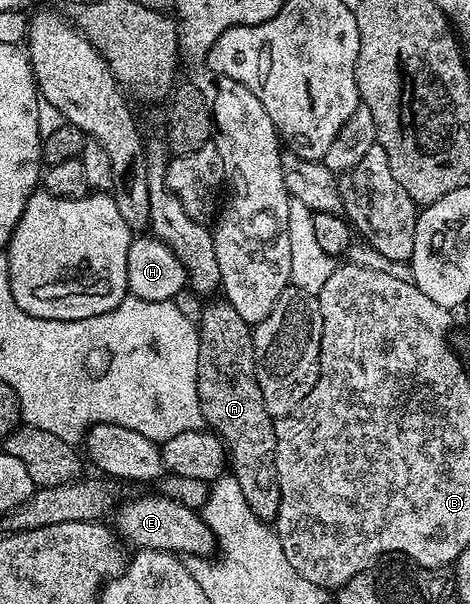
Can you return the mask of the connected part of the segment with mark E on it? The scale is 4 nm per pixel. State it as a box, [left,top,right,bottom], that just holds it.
[114,494,217,557]

